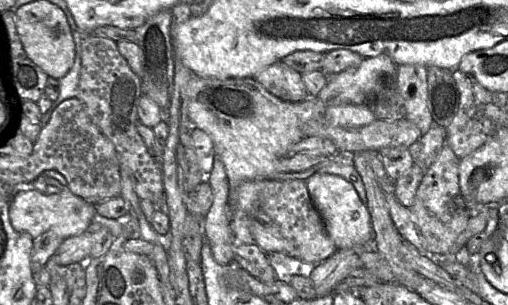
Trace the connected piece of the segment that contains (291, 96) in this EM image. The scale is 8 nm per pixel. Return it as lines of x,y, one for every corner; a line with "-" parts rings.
281,61
261,70
254,77
267,91
287,102
301,102
310,96
302,74

